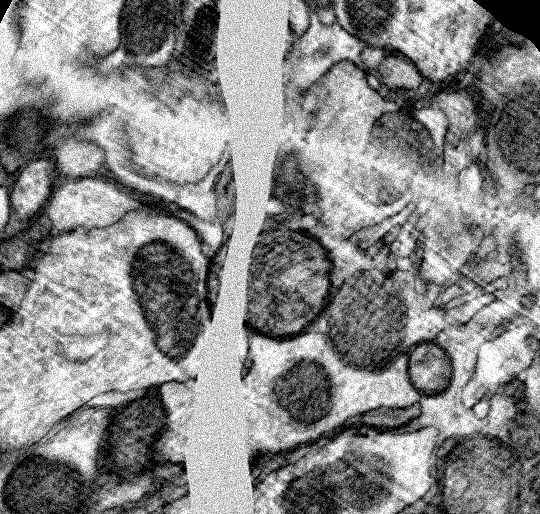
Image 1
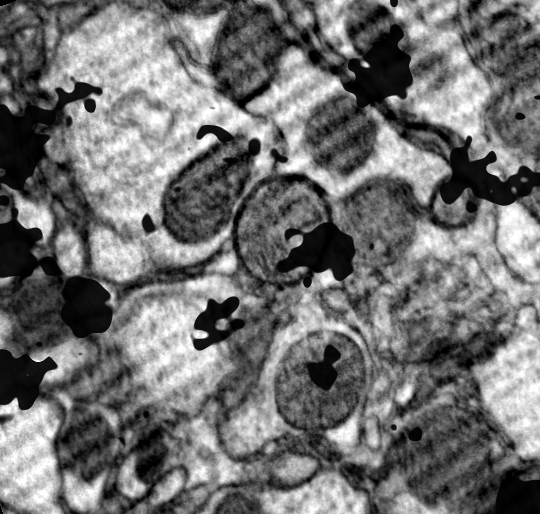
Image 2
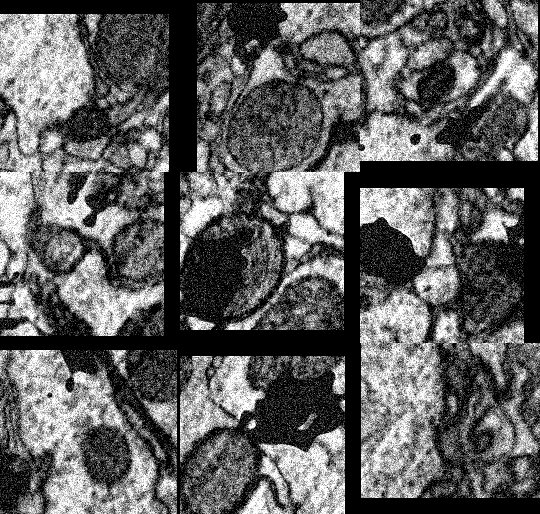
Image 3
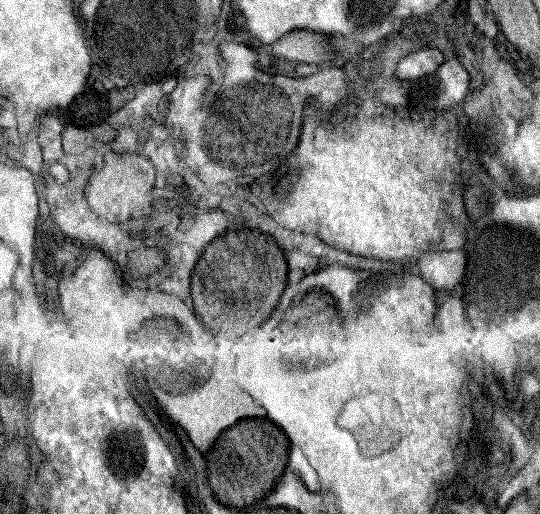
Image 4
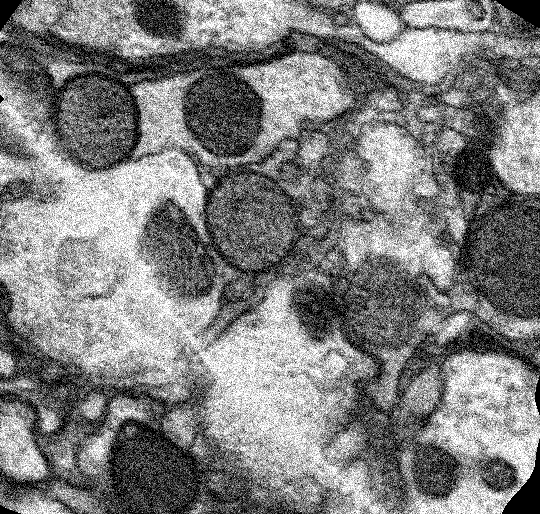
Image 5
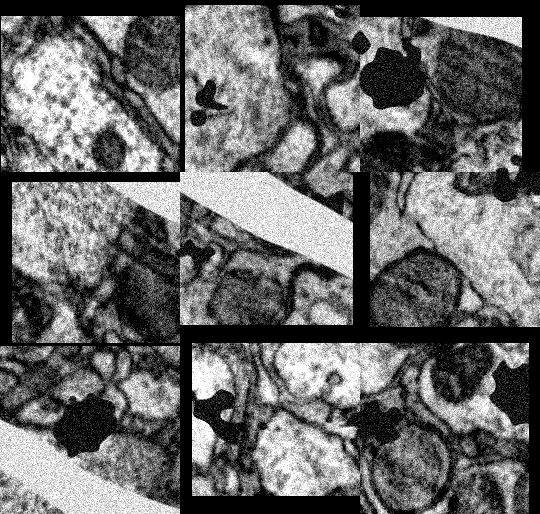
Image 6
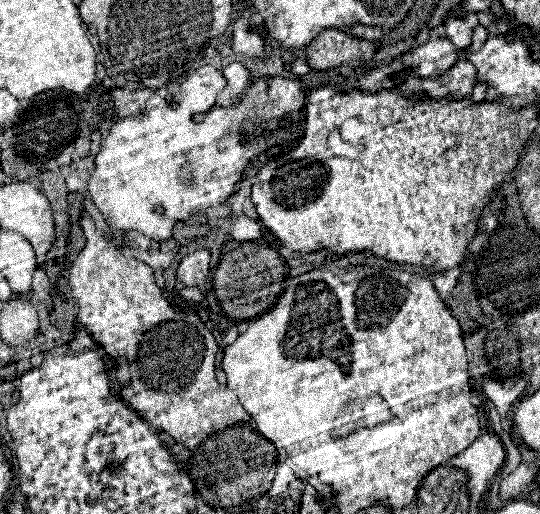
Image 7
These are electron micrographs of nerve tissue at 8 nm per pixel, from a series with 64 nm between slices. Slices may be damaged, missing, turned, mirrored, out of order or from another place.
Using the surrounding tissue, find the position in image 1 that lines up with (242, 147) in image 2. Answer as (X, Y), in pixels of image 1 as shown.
(180, 347)

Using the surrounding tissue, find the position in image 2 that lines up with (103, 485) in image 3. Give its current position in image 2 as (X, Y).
(364, 0)

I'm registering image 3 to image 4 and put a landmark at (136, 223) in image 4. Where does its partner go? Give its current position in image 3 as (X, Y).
(132, 215)

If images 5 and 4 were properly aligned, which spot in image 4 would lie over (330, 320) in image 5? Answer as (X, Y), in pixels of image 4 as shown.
(288, 163)

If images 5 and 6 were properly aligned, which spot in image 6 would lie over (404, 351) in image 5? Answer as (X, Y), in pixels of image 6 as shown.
(275, 262)

